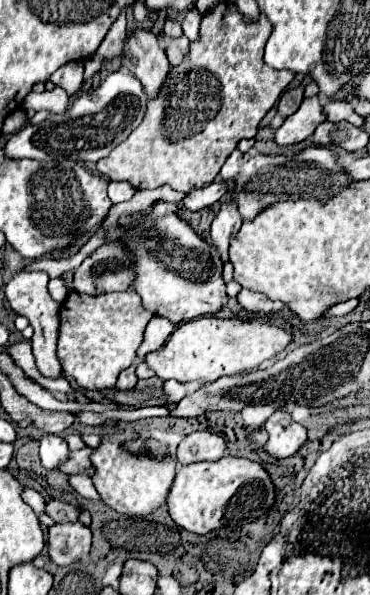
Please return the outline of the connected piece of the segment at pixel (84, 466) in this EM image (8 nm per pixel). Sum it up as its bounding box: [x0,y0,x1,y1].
[61,449,93,477]

